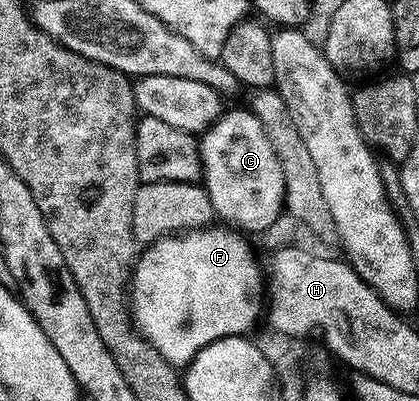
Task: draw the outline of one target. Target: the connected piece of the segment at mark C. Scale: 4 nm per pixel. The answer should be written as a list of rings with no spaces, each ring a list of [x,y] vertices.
[[[248,107],[233,108],[222,111],[221,116],[210,128],[206,128],[199,140],[201,150],[201,170],[203,187],[208,192],[213,203],[214,213],[221,216],[228,225],[239,230],[261,232],[269,228],[285,208],[285,174],[283,166],[277,157],[275,146],[263,122]]]

